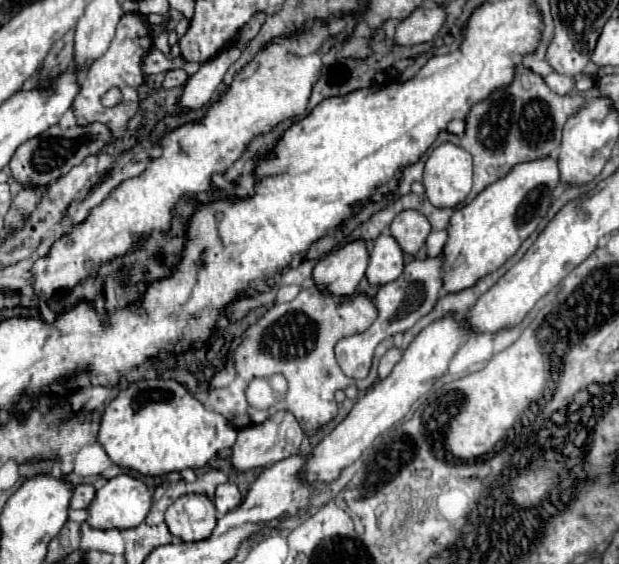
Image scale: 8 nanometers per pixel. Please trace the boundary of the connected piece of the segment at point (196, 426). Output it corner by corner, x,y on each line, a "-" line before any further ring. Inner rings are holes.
166,379
150,383
156,387
120,391
102,415
98,443
112,463
146,477
162,477
172,471
200,469
216,451
234,445
236,429
220,413
206,411
184,385

